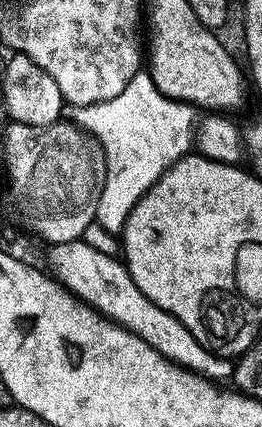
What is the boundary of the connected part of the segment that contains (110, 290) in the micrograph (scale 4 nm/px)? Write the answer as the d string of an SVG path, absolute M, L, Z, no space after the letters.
M79 238L55 243L48 248L49 263L53 267L51 273L58 282L78 299L84 300L89 307L96 308L105 318L143 337L143 341L147 341L151 349L163 353L172 363L178 363L188 371L194 371L197 375L204 375L214 381L232 380L235 366L232 358L225 358L205 349L184 327L183 321L167 309L160 308L135 285L131 273L118 256L116 259L115 256L100 251L95 244L85 242L84 238Z

